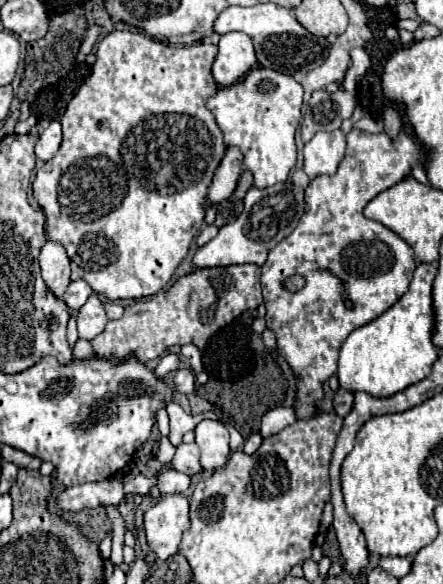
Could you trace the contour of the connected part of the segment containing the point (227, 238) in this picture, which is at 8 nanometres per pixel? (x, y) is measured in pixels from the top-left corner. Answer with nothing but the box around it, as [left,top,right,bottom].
[194,181,306,269]

